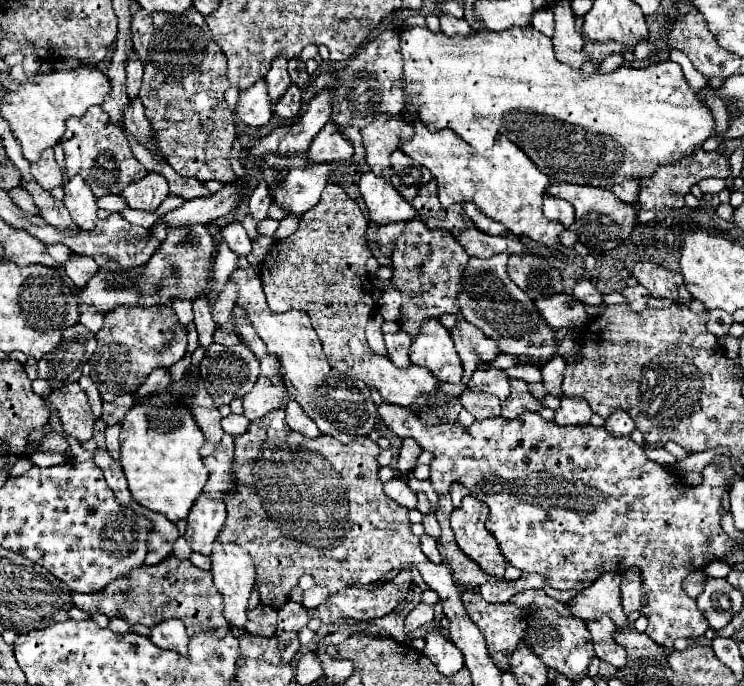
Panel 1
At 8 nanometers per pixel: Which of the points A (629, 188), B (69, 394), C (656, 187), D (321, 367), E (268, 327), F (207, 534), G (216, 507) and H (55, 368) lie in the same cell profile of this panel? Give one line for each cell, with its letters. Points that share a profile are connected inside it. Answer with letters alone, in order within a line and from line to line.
A
B
C
D E
F G
H

